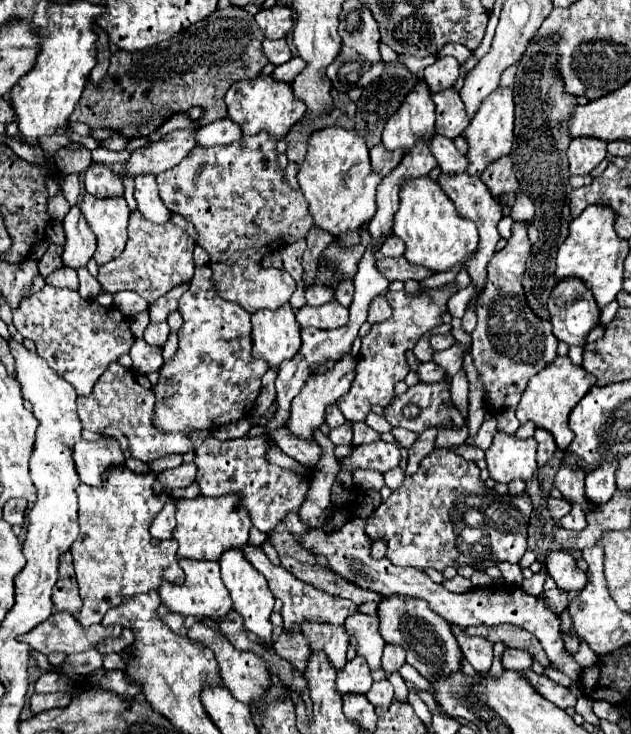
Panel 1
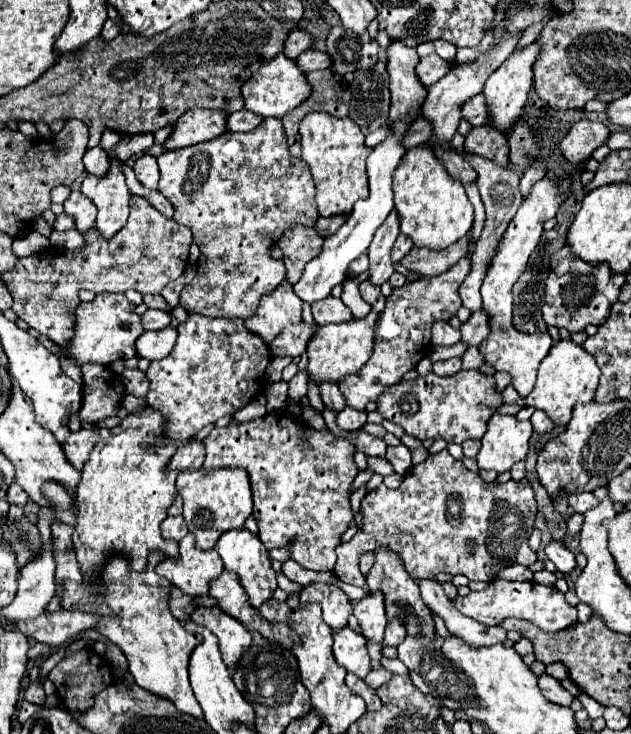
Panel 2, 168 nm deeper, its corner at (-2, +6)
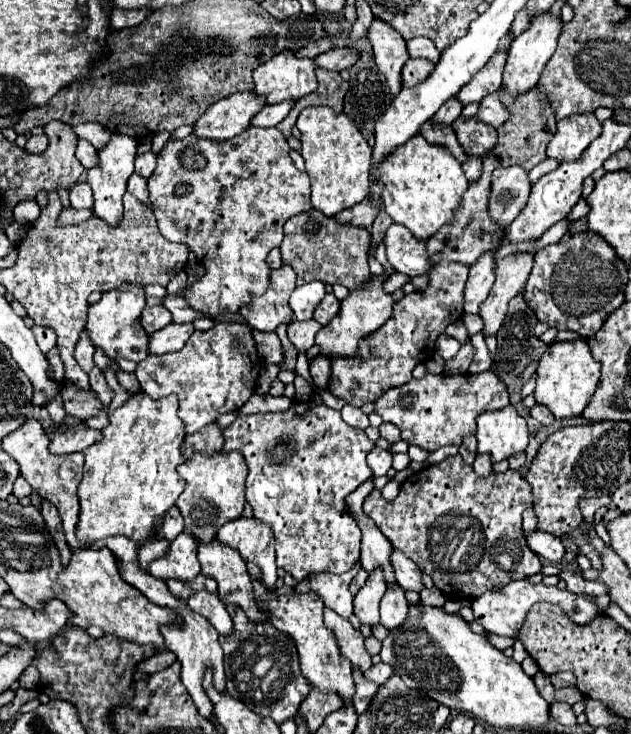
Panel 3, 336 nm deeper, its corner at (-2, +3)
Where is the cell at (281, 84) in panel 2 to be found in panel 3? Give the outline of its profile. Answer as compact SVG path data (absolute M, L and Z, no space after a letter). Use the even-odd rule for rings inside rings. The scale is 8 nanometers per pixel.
M280 52L278 56L272 56L270 62L256 68L254 90L266 96L268 104L300 100L302 96L314 92L318 84L314 68L314 60L300 60L294 52Z

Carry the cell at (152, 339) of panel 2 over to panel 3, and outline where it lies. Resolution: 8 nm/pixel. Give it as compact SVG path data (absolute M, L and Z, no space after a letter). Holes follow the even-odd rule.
M186 322L186 324L168 324L166 328L154 332L150 336L150 354L168 354L168 352L176 352L180 350L186 340L194 334L194 324Z

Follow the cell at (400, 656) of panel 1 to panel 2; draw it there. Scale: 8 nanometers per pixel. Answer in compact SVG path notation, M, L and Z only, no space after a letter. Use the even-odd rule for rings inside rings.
M388 621L386 635L384 635L384 647L396 647L406 639L406 629L400 621Z

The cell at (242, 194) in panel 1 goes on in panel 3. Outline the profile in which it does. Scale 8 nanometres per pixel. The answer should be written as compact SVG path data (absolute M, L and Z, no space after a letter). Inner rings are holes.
M250 126L246 132L226 140L226 142L214 142L214 140L208 140L208 138L198 138L194 134L186 136L184 140L174 140L170 138L164 148L160 150L158 154L158 166L156 170L152 172L152 176L148 178L148 190L150 190L150 202L152 202L152 210L154 210L154 216L158 220L158 228L160 228L160 234L166 238L166 240L174 240L174 242L182 242L186 244L196 256L198 260L204 264L206 268L206 274L200 278L200 282L196 282L188 292L186 292L186 300L190 300L190 306L192 308L198 308L200 312L206 312L206 316L218 316L218 312L238 312L242 304L248 304L252 296L260 294L266 290L266 284L270 282L270 268L266 264L266 256L272 248L280 246L282 242L282 226L284 222L290 218L290 216L296 216L298 212L308 212L312 208L310 204L310 178L306 172L300 172L294 168L290 156L290 146L284 138L284 134L278 130L278 128L258 128L258 126Z

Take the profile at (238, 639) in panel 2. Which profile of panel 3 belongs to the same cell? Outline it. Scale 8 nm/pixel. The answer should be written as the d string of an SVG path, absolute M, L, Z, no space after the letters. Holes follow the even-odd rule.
M200 590L200 592L194 592L188 602L186 602L194 612L202 614L220 634L230 634L232 632L232 620L230 620L230 614L226 610L226 606L222 604L222 600L208 592L208 590Z

